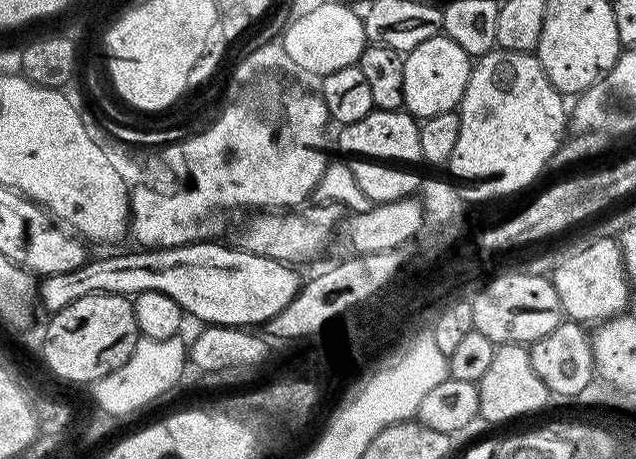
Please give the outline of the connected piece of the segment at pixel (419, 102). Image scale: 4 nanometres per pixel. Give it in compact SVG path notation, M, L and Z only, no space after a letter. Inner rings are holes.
M445 36L429 38L424 44L416 44L405 55L404 100L402 105L408 114L421 120L440 116L440 112L457 111L459 102L468 87L472 59L452 39Z

